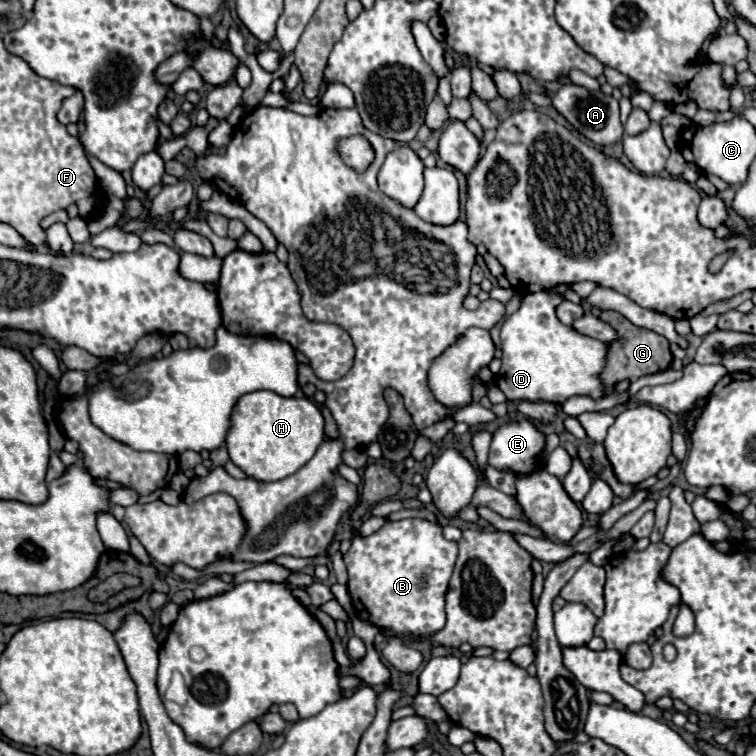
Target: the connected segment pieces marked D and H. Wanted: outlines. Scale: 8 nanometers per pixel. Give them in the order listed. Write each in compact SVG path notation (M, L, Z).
M548 292L526 294L518 312L508 316L500 330L502 340L502 368L496 376L496 386L506 394L508 400L528 400L528 402L554 402L562 404L572 396L590 396L602 398L606 396L604 384L600 384L600 372L604 370L604 360L608 354L608 346L596 338L584 336L576 332L572 326L560 324L554 314L554 308L560 304L558 296L550 296Z
M274 392L244 394L232 414L232 430L226 438L230 460L248 476L264 482L282 480L300 470L324 442L324 418L308 398L282 398Z

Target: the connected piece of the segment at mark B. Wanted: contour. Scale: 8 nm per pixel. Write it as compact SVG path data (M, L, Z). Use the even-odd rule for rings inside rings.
M406 518L384 524L378 532L366 538L352 538L352 546L344 556L348 568L348 592L354 602L358 618L372 622L378 628L390 628L398 634L432 634L446 624L444 596L448 580L456 564L456 542L450 542L442 534L442 526L424 518Z

